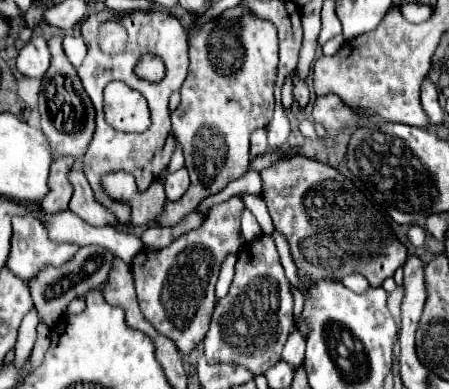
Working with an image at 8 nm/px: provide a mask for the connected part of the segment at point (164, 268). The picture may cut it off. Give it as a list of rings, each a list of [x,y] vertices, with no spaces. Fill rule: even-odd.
[[[240,195],[212,205],[200,229],[180,235],[164,249],[142,249],[130,265],[144,317],[156,327],[156,331],[170,337],[182,355],[190,355],[190,351],[194,351],[204,339],[216,305],[214,285],[220,267],[228,255],[236,255],[244,245],[240,239],[242,211],[244,201]]]

